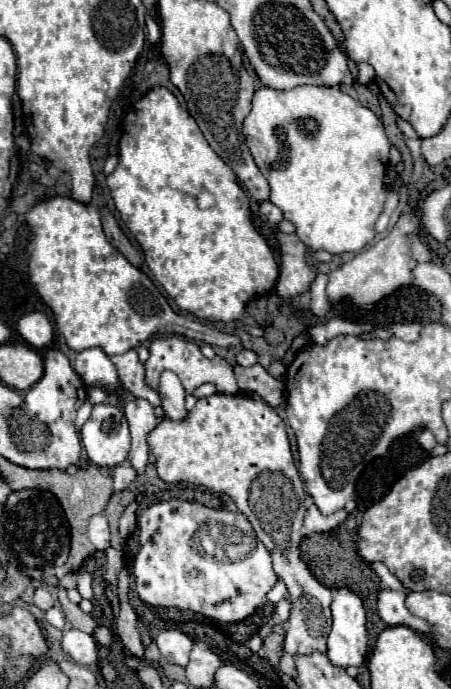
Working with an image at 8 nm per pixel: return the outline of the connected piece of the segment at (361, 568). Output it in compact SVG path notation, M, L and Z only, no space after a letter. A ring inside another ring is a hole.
M349 516L345 522L341 522L337 528L333 528L329 532L319 532L319 534L307 536L301 542L301 556L303 556L303 562L309 566L311 574L321 584L325 584L327 588L347 586L349 590L355 590L355 594L359 594L363 598L363 604L367 610L369 646L373 648L379 632L385 630L385 624L381 622L381 618L377 614L377 594L381 590L381 582L379 582L379 576L375 574L375 570L371 566L367 566L367 562L357 554L357 518Z

